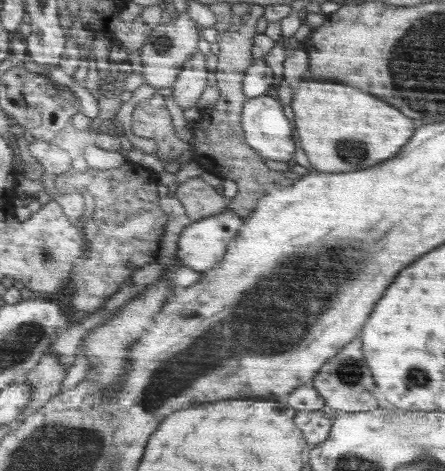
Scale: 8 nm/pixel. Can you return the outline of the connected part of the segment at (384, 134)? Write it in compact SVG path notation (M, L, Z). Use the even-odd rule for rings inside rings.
M309 73L302 76L289 110L298 128L299 145L315 171L320 172L352 172L385 161L409 141L415 129L409 117L385 101L343 83L313 81ZM379 149L385 155L379 155Z

